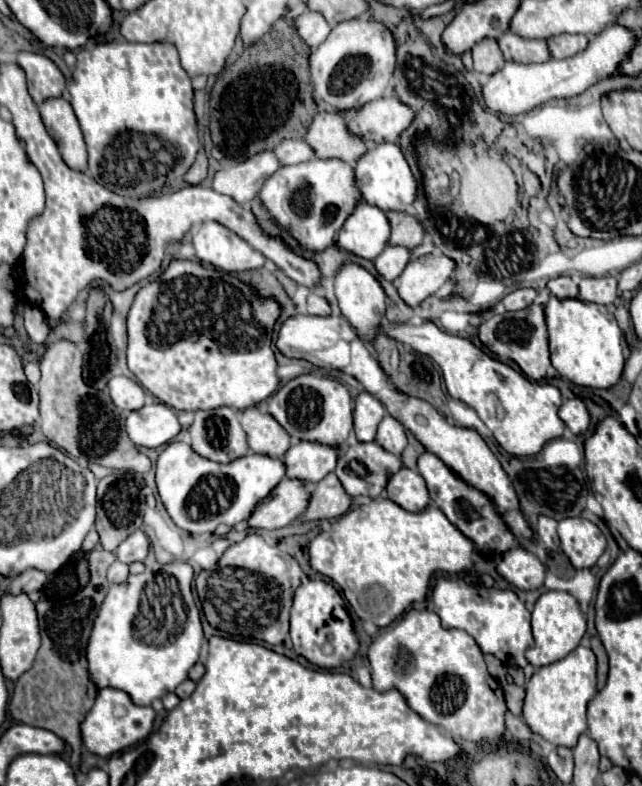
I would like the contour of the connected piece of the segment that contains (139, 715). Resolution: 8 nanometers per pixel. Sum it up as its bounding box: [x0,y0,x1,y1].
[81,689,155,757]

